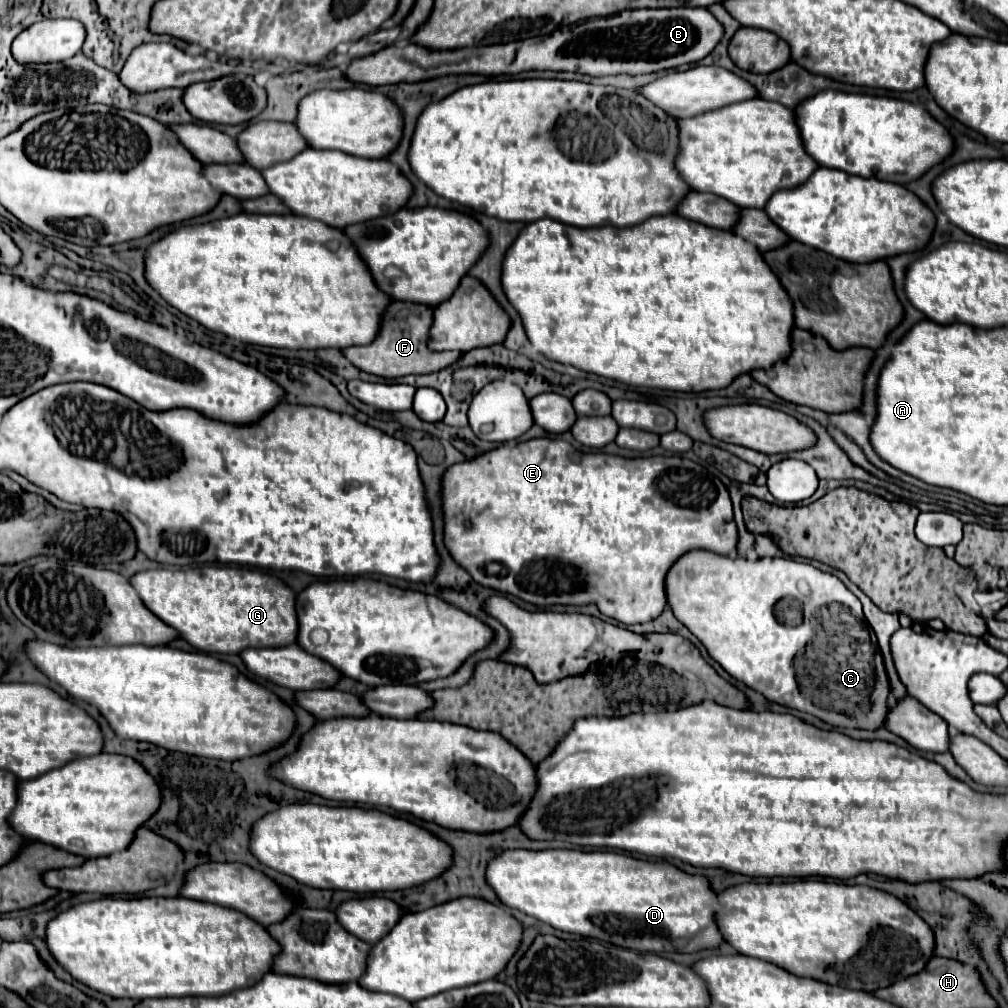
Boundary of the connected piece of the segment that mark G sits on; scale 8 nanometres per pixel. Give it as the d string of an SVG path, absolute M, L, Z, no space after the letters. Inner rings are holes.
M205 565L191 568L159 567L144 570L130 578L130 584L140 594L142 602L164 624L172 626L182 640L208 654L238 654L248 646L286 646L296 642L298 622L294 612L296 594L278 578L260 574L250 568L234 568L234 565Z

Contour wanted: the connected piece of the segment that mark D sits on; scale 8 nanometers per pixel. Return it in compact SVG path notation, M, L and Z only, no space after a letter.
M504 850L498 856L490 858L488 866L486 866L486 884L496 892L496 896L500 898L500 902L508 908L520 910L540 922L548 922L552 928L558 928L562 932L572 932L572 934L580 934L580 936L588 936L588 938L598 938L598 940L606 940L612 942L616 946L622 948L630 948L630 950L638 950L638 952L698 952L698 950L708 950L708 948L716 948L718 944L722 944L722 936L712 920L714 908L716 908L716 894L710 890L708 880L704 876L690 876L682 870L678 870L676 866L668 864L668 862L648 862L648 860L636 860L632 856L624 856L624 854L616 854L616 852L580 852L580 850Z

